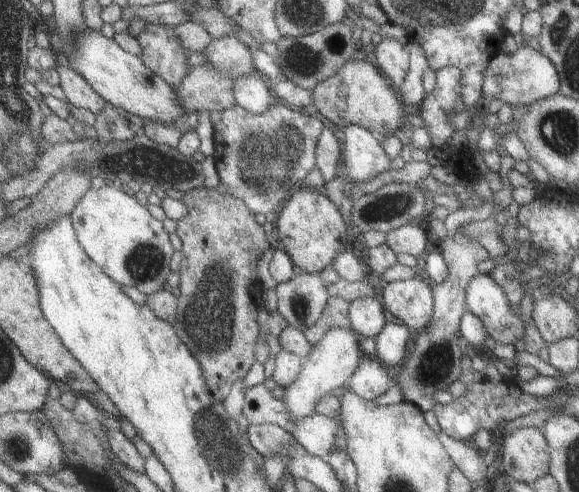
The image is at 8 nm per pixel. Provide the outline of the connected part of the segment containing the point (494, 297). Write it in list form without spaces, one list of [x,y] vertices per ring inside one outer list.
[[[487,273],[476,275],[466,287],[465,307],[474,316],[477,316],[488,331],[490,340],[496,343],[514,345],[517,340],[522,340],[526,324],[520,317],[519,304],[510,304],[504,289]]]

